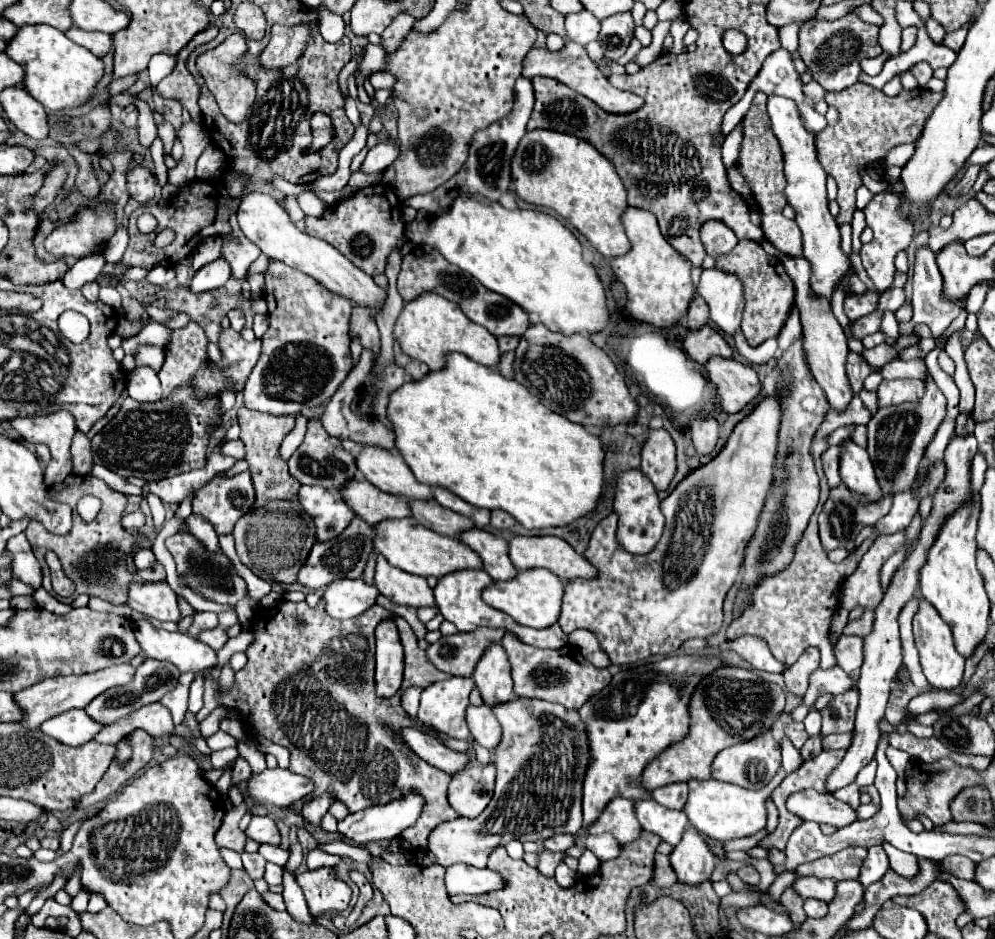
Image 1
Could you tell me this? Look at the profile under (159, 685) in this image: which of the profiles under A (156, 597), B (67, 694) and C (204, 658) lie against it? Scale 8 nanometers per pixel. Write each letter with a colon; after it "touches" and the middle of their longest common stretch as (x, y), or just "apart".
A: apart
B: touches (112, 687)
C: touches (167, 661)

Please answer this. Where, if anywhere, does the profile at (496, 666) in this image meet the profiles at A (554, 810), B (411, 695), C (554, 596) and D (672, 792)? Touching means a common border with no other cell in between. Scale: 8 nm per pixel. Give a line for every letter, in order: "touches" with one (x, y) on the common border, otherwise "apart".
A: touches (503, 701)
B: apart
C: apart
D: apart

